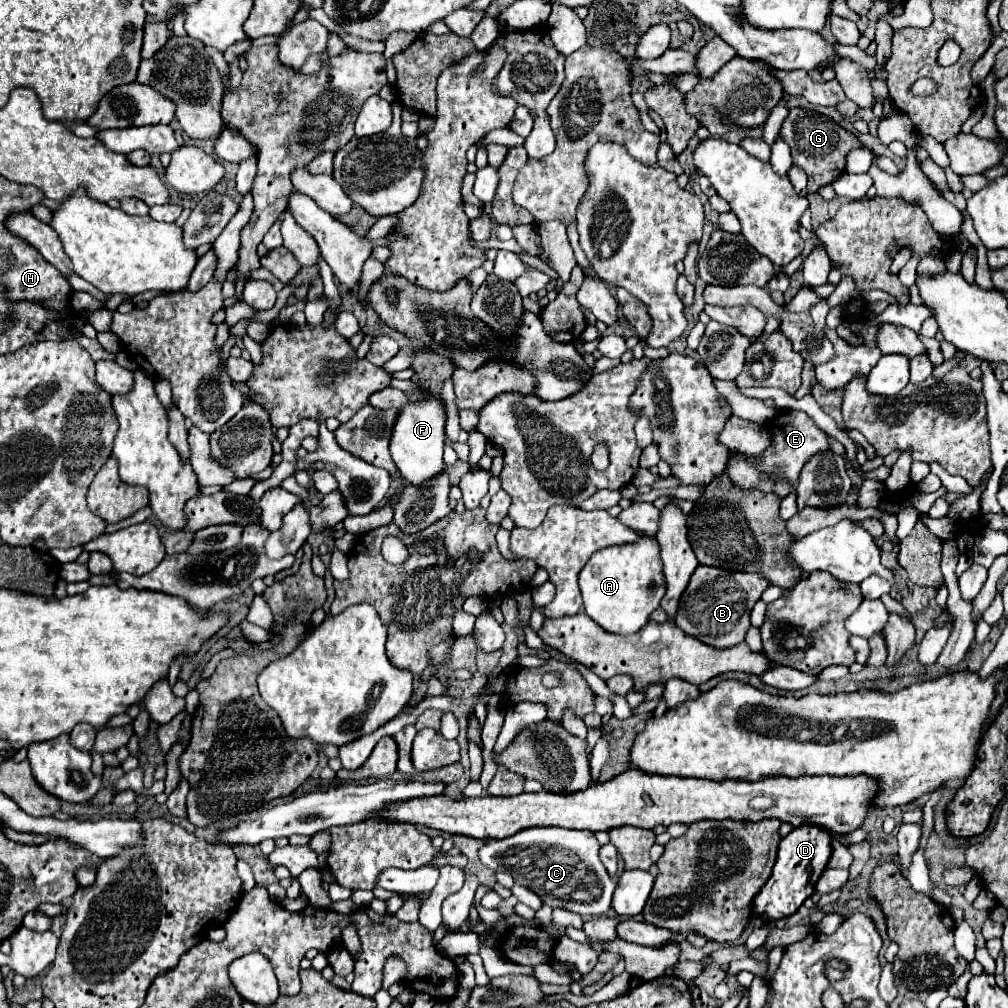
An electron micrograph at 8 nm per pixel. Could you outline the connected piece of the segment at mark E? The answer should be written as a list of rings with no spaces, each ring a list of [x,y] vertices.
[[[783,411],[777,419],[773,419],[769,423],[769,431],[773,437],[773,443],[771,447],[757,455],[757,459],[761,461],[761,465],[767,469],[767,471],[777,471],[779,475],[787,477],[789,483],[797,483],[799,479],[799,473],[803,469],[803,465],[817,453],[825,453],[831,449],[829,441],[827,441],[827,435],[815,425],[815,421],[803,413],[803,411]]]

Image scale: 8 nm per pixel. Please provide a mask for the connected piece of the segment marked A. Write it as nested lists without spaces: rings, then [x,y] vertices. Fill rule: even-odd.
[[[641,537],[635,543],[613,545],[597,551],[579,575],[585,613],[609,633],[637,633],[649,621],[649,615],[659,607],[659,601],[665,593],[665,577],[659,551],[659,543],[647,537]]]

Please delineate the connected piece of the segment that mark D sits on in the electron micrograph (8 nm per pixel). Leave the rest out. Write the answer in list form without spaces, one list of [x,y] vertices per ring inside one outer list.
[[[801,825],[793,829],[779,843],[779,853],[777,853],[777,863],[773,867],[773,875],[769,877],[761,893],[751,903],[751,915],[763,921],[777,921],[777,919],[793,915],[803,905],[803,901],[811,897],[815,881],[827,867],[829,857],[831,857],[831,833],[819,827],[811,827],[811,825]]]

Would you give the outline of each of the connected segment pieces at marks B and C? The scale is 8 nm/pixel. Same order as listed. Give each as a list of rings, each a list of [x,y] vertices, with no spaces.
[[[699,565],[689,581],[689,587],[685,589],[679,613],[677,613],[677,627],[681,627],[687,635],[703,641],[705,645],[711,645],[715,649],[729,649],[739,643],[743,643],[751,623],[749,613],[753,605],[761,599],[761,593],[771,583],[765,577],[759,577],[757,573],[739,573],[729,569],[717,569]]]
[[[535,827],[535,829],[519,831],[517,835],[507,837],[507,839],[487,841],[487,845],[479,849],[479,857],[493,871],[507,871],[509,875],[513,875],[515,883],[537,893],[545,905],[563,907],[563,909],[579,913],[579,915],[595,917],[595,915],[605,915],[611,909],[611,897],[615,891],[615,881],[611,879],[611,875],[599,861],[599,849],[601,849],[601,843],[597,841],[595,833],[591,833],[591,831]]]

